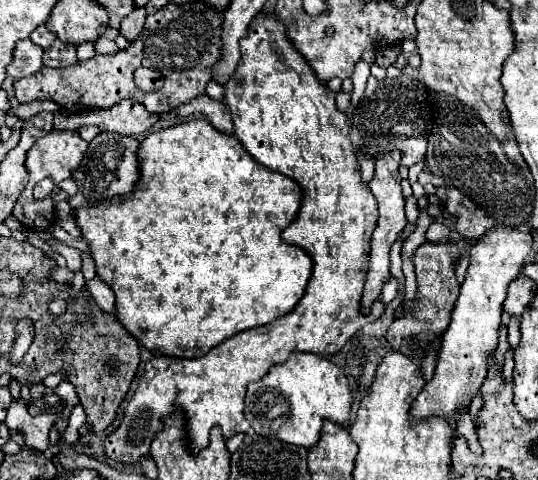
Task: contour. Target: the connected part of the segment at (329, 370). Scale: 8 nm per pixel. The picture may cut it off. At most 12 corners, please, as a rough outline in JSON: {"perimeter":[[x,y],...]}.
{"perimeter":[[292,353],[248,385],[254,433],[310,449],[348,427],[340,367]]}

